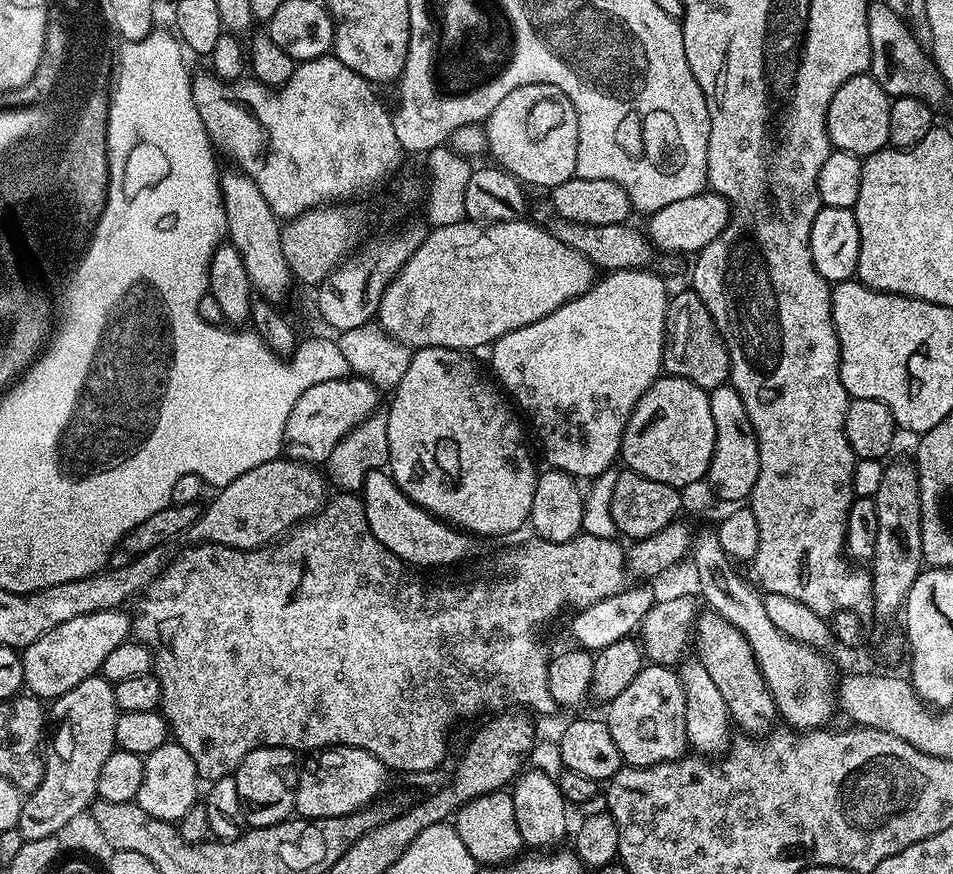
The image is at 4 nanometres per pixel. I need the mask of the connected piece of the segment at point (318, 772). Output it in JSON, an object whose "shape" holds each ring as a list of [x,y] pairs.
{"shape":[[[329,746],[313,751],[308,761],[301,763],[296,777],[297,817],[313,820],[314,818],[334,818],[348,816],[360,808],[373,803],[384,788],[384,763],[374,754],[361,748]]]}

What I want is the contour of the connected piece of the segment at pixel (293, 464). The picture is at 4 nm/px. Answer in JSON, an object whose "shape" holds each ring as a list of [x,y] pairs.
{"shape":[[[277,458],[270,462],[262,462],[262,466],[254,466],[254,470],[246,470],[246,474],[234,478],[234,482],[230,482],[225,488],[219,489],[215,493],[216,497],[205,506],[204,512],[202,508],[194,523],[188,528],[187,543],[192,546],[221,544],[227,548],[245,550],[255,550],[271,545],[273,542],[279,541],[289,530],[295,529],[309,518],[315,517],[316,513],[324,507],[326,503],[324,480],[326,484],[325,473],[319,467],[305,464],[302,460]]]}

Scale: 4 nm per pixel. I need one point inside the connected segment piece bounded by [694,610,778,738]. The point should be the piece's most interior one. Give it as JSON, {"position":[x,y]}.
{"position":[722,648]}

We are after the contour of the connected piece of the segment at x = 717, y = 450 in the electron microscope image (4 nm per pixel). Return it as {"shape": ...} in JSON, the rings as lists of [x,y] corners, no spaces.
{"shape":[[[731,383],[723,384],[721,388],[711,389],[708,397],[710,398],[710,414],[714,414],[716,442],[706,479],[715,489],[715,495],[720,500],[747,501],[754,490],[754,482],[758,482],[758,470],[760,469],[758,466],[758,438],[750,422],[750,414],[746,414],[746,406],[738,390],[734,390]]]}

